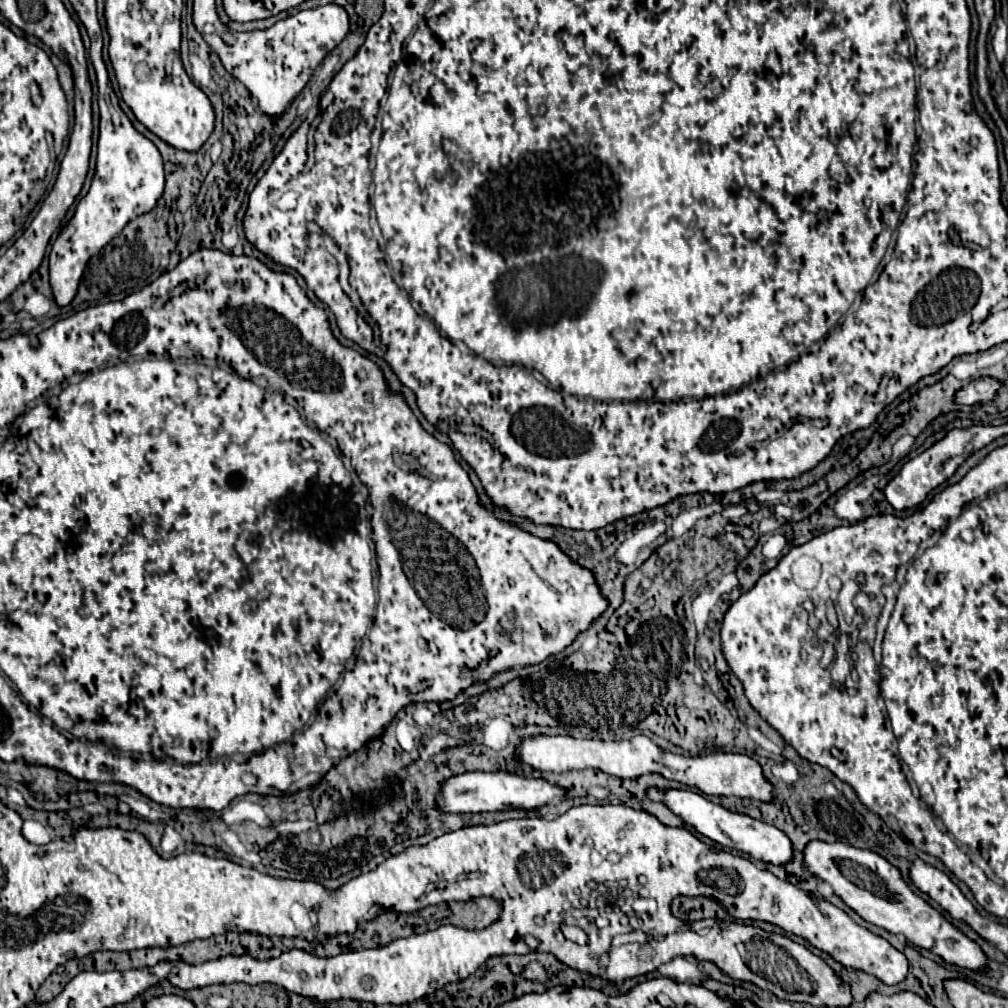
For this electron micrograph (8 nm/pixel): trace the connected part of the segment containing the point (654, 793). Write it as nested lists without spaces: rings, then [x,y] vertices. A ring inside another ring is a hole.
[[[648,788],[646,798],[670,808],[680,820],[684,820],[684,824],[690,824],[702,836],[706,836],[726,848],[746,852],[754,860],[764,860],[764,862],[772,862],[772,864],[786,864],[792,858],[792,842],[788,840],[788,836],[784,832],[780,832],[778,828],[764,824],[756,818],[750,818],[748,814],[730,812],[724,806],[706,800],[698,792],[680,790],[680,788]]]

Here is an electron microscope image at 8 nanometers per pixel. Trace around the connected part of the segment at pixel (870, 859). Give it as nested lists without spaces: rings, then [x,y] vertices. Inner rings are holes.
[[[810,840],[804,846],[804,868],[820,880],[828,882],[832,890],[866,922],[880,926],[892,934],[904,934],[908,942],[942,956],[948,964],[970,970],[982,970],[988,964],[988,958],[984,956],[980,946],[968,940],[942,914],[938,914],[930,904],[926,904],[918,894],[914,894],[910,886],[902,880],[900,872],[876,852],[852,848],[840,842],[832,844],[822,840]]]

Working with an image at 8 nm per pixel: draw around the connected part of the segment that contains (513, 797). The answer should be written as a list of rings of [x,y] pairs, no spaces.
[[[464,772],[440,782],[440,794],[436,798],[436,808],[444,814],[464,814],[464,812],[494,812],[506,808],[540,808],[550,800],[560,798],[562,788],[548,784],[546,780],[524,778],[510,772]]]

